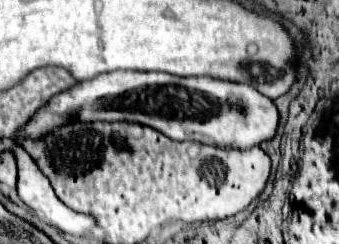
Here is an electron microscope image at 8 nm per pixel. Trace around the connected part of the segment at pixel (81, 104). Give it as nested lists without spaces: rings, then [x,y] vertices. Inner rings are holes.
[[[112,71],[98,75],[92,81],[82,81],[76,87],[52,97],[52,101],[40,109],[32,121],[22,129],[22,135],[38,139],[54,127],[70,121],[134,121],[140,125],[154,127],[156,131],[168,135],[174,141],[198,141],[214,147],[234,147],[248,149],[266,139],[272,139],[278,125],[278,111],[274,103],[260,95],[252,85],[246,83],[230,83],[212,77],[176,77],[168,73],[140,73],[140,71]]]

